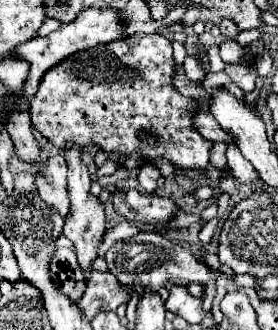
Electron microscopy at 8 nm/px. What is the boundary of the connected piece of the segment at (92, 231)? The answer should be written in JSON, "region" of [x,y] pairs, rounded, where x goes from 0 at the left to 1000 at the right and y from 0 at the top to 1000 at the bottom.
{"region":[[[230,445],[223,476],[237,482],[245,500],[245,567],[252,567],[252,658],[230,676],[230,712],[266,736],[273,755],[273,785],[288,791],[288,809],[302,833],[331,821],[331,797],[353,779],[353,748],[367,736],[367,718],[381,706],[381,676],[374,676],[374,615],[353,609],[353,597],[324,591],[324,524],[317,506],[295,488],[295,458],[288,445]]]}

